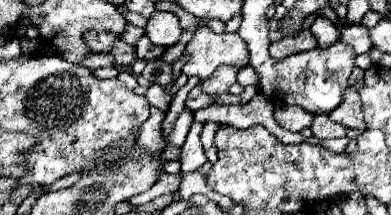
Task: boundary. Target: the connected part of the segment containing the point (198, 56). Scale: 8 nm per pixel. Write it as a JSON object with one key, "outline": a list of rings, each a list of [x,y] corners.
{"outline":[[[199,27],[187,43],[183,57],[189,57],[181,73],[209,79],[219,65],[247,65],[247,43],[237,33],[213,33],[207,27]]]}

